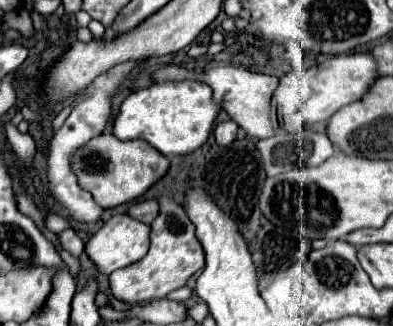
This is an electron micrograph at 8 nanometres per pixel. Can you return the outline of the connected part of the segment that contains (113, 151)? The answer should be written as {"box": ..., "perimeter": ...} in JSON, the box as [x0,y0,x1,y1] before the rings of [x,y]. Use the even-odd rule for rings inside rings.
{"box":[71,132,169,208],"perimeter":[[[103,132],[91,138],[85,146],[77,148],[71,156],[71,170],[79,180],[79,186],[87,190],[99,206],[113,208],[133,198],[139,198],[151,184],[155,184],[169,168],[169,160],[159,154],[145,140],[117,140],[111,132]]]}

